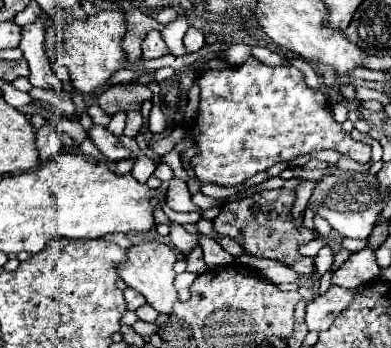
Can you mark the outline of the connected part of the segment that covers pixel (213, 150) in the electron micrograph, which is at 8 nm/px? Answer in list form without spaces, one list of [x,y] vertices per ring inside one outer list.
[[[250,58],[242,66],[224,70],[202,70],[196,82],[200,86],[200,106],[190,126],[190,134],[194,144],[198,146],[198,154],[190,160],[190,164],[194,176],[202,184],[210,182],[218,186],[238,186],[278,162],[294,162],[298,156],[310,154],[314,150],[336,150],[362,164],[370,160],[370,146],[364,142],[356,142],[350,134],[342,132],[340,124],[332,116],[332,108],[326,96],[322,92],[310,90],[302,80],[302,72],[294,66],[270,68],[256,58]]]

